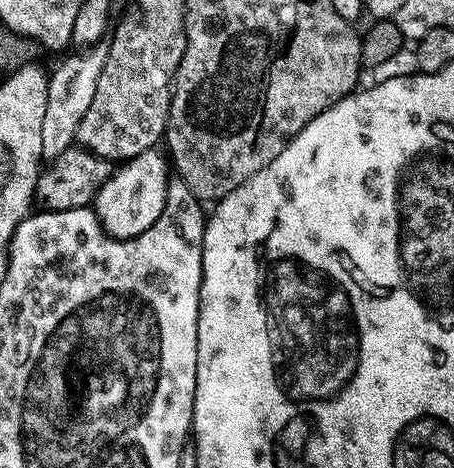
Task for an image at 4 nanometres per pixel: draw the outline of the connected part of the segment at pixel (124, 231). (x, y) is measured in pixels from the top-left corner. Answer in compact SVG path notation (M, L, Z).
M143 150L137 156L135 154L125 163L118 165L97 191L93 208L104 230L112 238L126 240L145 233L163 211L171 172L166 155L158 150Z

